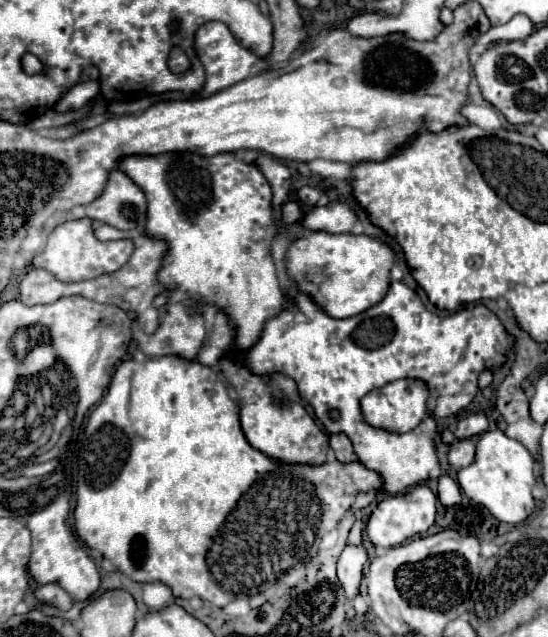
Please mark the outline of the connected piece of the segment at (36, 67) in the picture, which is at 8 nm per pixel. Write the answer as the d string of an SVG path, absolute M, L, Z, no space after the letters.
M25 55L23 57L23 71L29 73L29 75L43 75L45 65L35 55Z

